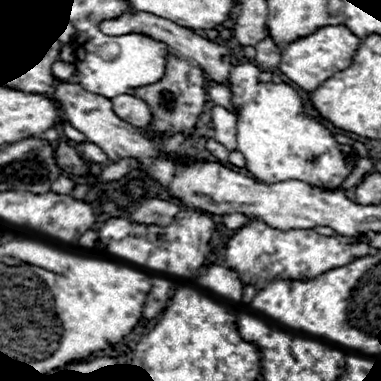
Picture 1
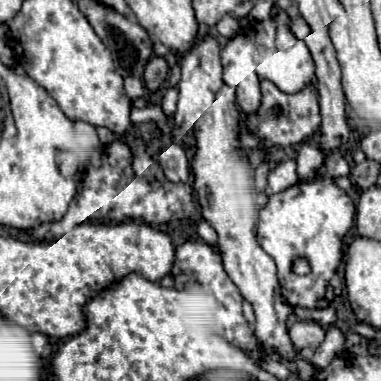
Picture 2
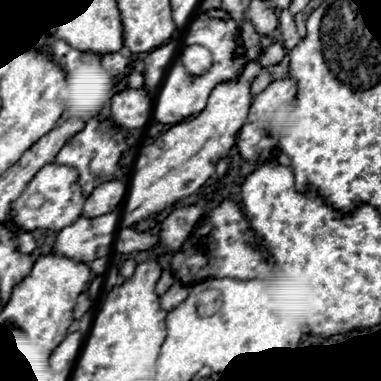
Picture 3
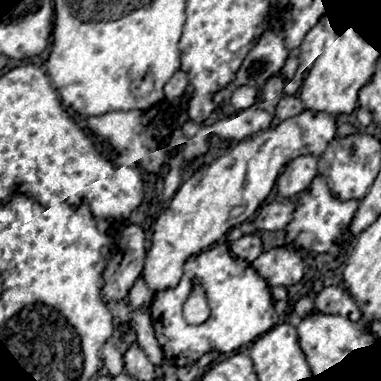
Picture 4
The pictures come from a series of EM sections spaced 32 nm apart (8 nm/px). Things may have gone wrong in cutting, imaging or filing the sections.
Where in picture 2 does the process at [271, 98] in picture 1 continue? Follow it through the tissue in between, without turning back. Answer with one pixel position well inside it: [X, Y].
[310, 220]

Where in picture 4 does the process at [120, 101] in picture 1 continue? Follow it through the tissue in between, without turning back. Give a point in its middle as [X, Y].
[299, 175]

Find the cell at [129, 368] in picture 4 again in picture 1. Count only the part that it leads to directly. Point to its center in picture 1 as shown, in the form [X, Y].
[370, 191]

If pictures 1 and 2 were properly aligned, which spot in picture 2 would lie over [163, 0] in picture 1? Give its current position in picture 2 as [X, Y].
[353, 58]

